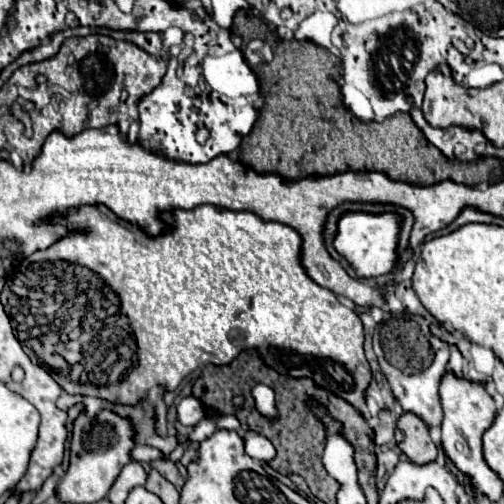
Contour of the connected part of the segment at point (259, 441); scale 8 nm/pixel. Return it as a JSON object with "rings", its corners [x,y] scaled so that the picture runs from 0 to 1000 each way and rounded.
{"rings":[[[484,855],[480,859],[480,875],[484,875],[484,895],[512,915],[536,915],[548,903],[544,883],[536,879],[536,871],[528,871],[524,863],[508,859],[508,855]]]}

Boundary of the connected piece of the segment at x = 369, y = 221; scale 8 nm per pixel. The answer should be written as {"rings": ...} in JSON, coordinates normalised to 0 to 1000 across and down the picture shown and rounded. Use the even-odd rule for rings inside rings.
{"rings":[[[687,423],[671,442],[671,466],[663,474],[663,490],[675,506],[683,506],[694,526],[706,534],[710,550],[750,550],[778,538],[786,518],[786,482],[794,438],[786,423],[758,423],[758,427],[726,427],[726,423]]]}

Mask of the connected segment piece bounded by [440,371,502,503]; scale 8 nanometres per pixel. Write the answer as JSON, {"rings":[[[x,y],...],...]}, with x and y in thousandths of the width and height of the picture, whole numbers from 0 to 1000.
{"rings":[[[889,736],[873,760],[873,796],[881,812],[877,831],[877,887],[885,907],[937,950],[937,970],[944,982],[964,986],[972,998],[984,998],[996,986],[996,954],[992,946],[964,923],[956,907],[956,863],[980,839],[984,804],[980,792],[964,780],[960,764],[937,760],[925,752],[901,748]]]}

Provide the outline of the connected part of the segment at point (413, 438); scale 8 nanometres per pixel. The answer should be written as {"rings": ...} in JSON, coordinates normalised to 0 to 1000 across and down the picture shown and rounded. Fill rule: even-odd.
{"rings":[[[802,819],[786,839],[786,879],[794,895],[829,923],[845,923],[865,911],[865,883],[853,871],[849,847],[821,819]]]}

